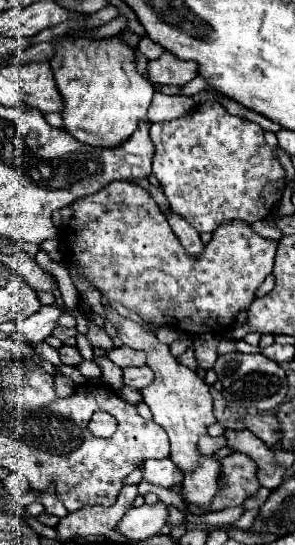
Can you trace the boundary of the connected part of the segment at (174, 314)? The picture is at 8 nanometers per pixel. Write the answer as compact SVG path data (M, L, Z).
M114 181L96 195L76 199L72 203L72 219L65 235L70 257L76 261L76 273L94 285L108 301L120 301L124 307L136 311L146 323L154 323L158 327L172 325L194 335L226 331L236 323L236 315L240 311L250 309L256 301L258 287L272 273L278 247L278 241L256 235L248 223L228 221L214 231L212 241L204 247L204 251L192 257L172 233L156 201L148 195L148 191L132 181Z

